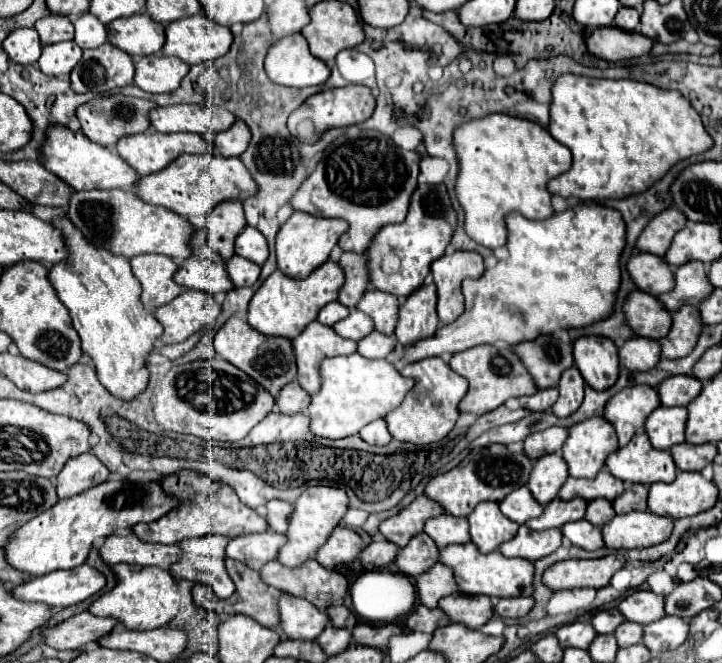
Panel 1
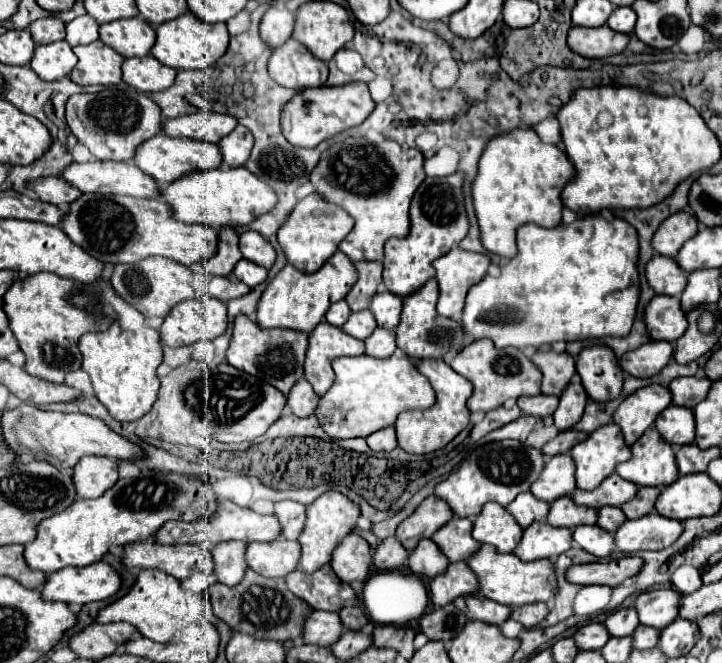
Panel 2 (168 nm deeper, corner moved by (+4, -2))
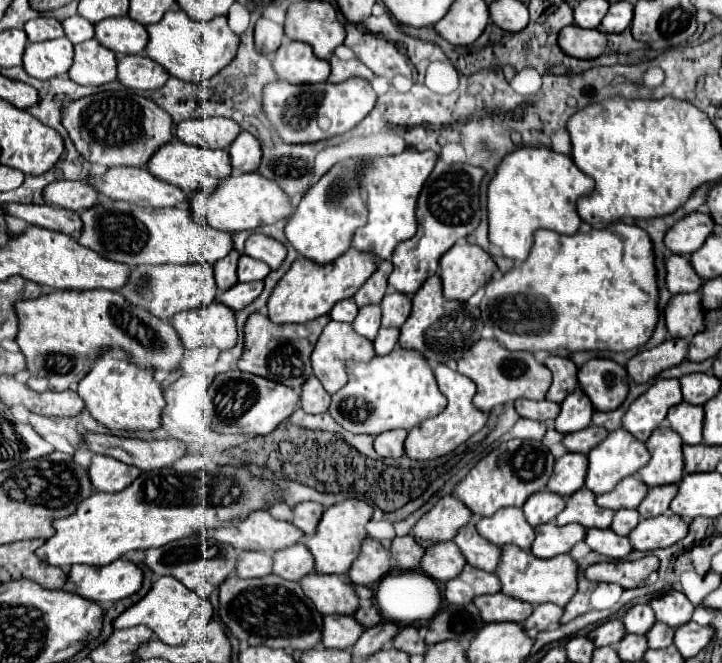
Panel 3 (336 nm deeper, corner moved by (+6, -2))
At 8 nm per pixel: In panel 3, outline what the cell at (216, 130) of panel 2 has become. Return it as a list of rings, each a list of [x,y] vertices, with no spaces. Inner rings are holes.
[[[223,117],[187,119],[175,127],[175,137],[201,149],[229,149],[239,131],[241,127],[235,121]]]

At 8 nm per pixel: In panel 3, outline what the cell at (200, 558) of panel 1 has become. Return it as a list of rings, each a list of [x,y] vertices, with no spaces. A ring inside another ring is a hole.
[[[243,551],[239,555],[239,567],[237,573],[239,577],[265,577],[273,573],[273,557],[261,551]]]

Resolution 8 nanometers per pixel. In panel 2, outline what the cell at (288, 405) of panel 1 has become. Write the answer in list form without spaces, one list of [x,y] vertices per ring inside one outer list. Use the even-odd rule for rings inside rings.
[[[299,379],[287,395],[287,409],[297,417],[309,417],[313,415],[317,401],[319,395],[313,391],[313,387],[309,387],[305,379]]]

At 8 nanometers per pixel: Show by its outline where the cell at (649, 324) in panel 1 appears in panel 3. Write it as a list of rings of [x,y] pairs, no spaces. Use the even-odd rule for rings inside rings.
[[[699,291],[675,295],[665,309],[665,321],[667,321],[669,337],[691,339],[693,335],[705,331],[705,315],[703,315]]]

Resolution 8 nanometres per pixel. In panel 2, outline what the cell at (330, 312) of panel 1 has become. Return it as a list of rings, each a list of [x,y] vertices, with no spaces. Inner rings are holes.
[[[337,301],[337,303],[333,303],[333,305],[327,309],[325,321],[331,323],[331,325],[335,325],[335,327],[341,327],[341,325],[347,321],[349,315],[351,315],[351,311],[349,311],[347,303],[345,303],[345,301]]]

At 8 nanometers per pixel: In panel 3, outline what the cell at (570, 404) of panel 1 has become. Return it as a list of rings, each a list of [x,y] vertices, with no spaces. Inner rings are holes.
[[[575,389],[563,403],[561,403],[561,413],[553,421],[555,431],[567,435],[575,433],[579,429],[585,429],[591,425],[591,415],[593,415],[593,405],[587,399],[587,395],[581,389]]]

